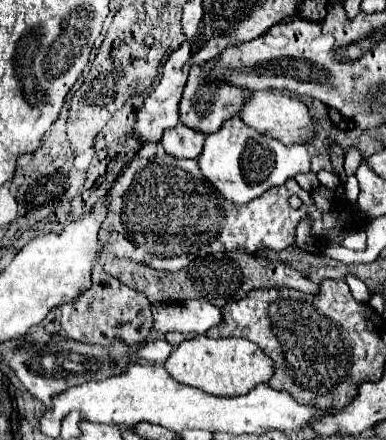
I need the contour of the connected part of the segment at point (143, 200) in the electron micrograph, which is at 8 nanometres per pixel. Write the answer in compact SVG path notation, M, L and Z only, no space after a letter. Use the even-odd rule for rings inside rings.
M163 154L155 158L135 158L119 174L111 188L109 212L101 226L99 238L117 258L127 258L151 268L181 270L195 258L207 258L219 252L281 252L295 246L295 228L303 218L311 220L311 236L319 248L327 246L325 234L337 224L347 226L351 232L365 228L365 218L361 218L351 204L333 204L329 212L317 210L311 192L303 190L293 178L289 178L283 186L269 188L253 202L237 208L237 220L233 220L233 204L221 200L217 190L205 182L197 160L183 160ZM291 194L299 194L303 200L299 210L289 208L287 198Z

